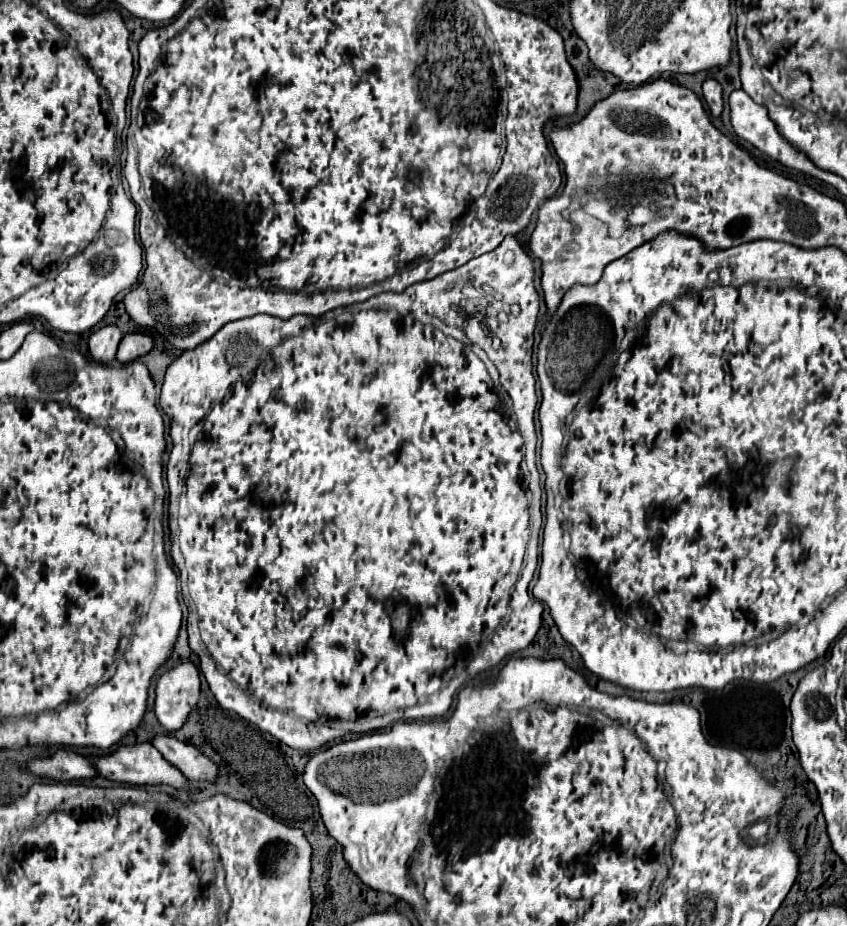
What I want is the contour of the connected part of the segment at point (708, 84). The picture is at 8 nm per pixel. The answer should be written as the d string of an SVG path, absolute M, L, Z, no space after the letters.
M707 79L703 83L703 97L705 97L705 101L711 109L711 115L719 117L721 111L723 111L723 91L721 91L721 85L715 79Z

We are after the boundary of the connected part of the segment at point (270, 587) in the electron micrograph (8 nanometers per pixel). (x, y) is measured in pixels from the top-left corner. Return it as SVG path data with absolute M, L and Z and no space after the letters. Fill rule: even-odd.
M507 235L503 239L503 243L491 251L491 253L485 253L477 259L471 259L469 263L465 263L463 267L455 269L455 271L449 271L449 273L443 273L431 281L421 281L417 285L411 285L405 289L405 293L381 293L381 295L375 295L363 303L357 303L357 305L351 305L351 307L345 307L345 309L335 309L335 311L329 311L327 315L321 315L321 317L309 317L309 315L295 315L287 321L283 319L275 319L271 315L253 315L253 317L247 317L247 319L241 319L241 321L231 321L227 325L223 325L211 339L207 339L205 343L201 343L199 347L195 349L189 349L189 351L183 351L169 367L167 367L167 373L165 373L165 381L163 381L163 387L161 387L161 395L159 395L159 405L163 407L163 411L169 415L169 437L173 441L173 449L171 453L167 455L167 481L175 481L175 473L183 473L183 491L181 491L181 499L171 495L169 491L169 507L168 507L168 526L170 531L170 558L172 563L177 568L179 575L179 584L181 589L181 596L188 607L188 619L187 619L187 635L189 635L189 647L193 653L199 655L199 661L201 661L201 671L209 683L209 689L211 693L215 695L217 703L227 709L227 711L233 711L237 713L239 717L247 719L249 723L257 725L261 731L265 733L271 733L275 739L283 741L285 745L293 747L293 749L317 749L321 747L323 743L329 743L329 741L335 741L335 739L341 739L343 735L349 735L349 733L371 733L371 731L379 731L379 729L387 729L391 727L393 723L397 721L417 721L417 719L427 719L427 721L433 721L433 719L441 719L445 717L445 713L449 711L451 703L453 703L453 695L457 693L457 689L461 689L467 681L475 679L479 673L485 673L489 669L493 669L495 665L499 665L505 657L511 657L513 653L525 649L537 635L537 631L541 629L541 613L543 613L543 605L537 603L537 601L531 601L529 595L527 595L527 585L532 580L535 569L538 562L538 550L540 542L540 532L542 528L542 488L540 485L540 475L537 470L535 449L537 444L537 437L535 437L535 425L533 425L533 411L535 411L535 405L537 405L537 395L535 395L535 377L533 375L533 331L535 331L535 323L537 323L537 313L539 313L539 295L533 287L533 259L521 249L521 245L517 243L517 239L513 235ZM475 275L481 277L481 283L485 281L493 281L493 277L497 279L499 287L501 287L501 293L503 297L499 297L497 293L493 295L493 299L501 301L503 309L507 311L507 317L501 319L499 323L499 339L501 339L501 347L521 347L521 355L515 357L507 357L507 353L501 351L501 347L497 351L489 351L489 357L480 348L473 347L467 349L461 341L455 341L451 337L445 337L439 329L435 329L433 325L425 323L423 319L425 317L435 317L435 315L441 315L439 319L449 323L449 325L459 325L461 329L465 329L469 333L469 327L473 327L473 319L463 315L463 309L461 307L451 307L451 303L459 303L461 297L461 289L467 285L467 283L475 283ZM503 357L501 363L503 369L507 369L507 359L511 363L523 363L523 373L519 375L511 375L509 373L503 373L503 379L501 381L507 381L511 385L511 389L505 389L503 391L493 391L493 383L495 386L499 384L499 377L501 373L498 373L497 361ZM205 417L205 423L203 423L203 431L201 435L195 439L195 447L189 445L189 431L191 427L195 427L195 423L199 423L199 419Z

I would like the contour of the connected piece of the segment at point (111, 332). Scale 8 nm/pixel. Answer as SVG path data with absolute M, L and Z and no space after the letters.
M107 325L107 327L93 331L89 337L89 355L101 363L113 361L121 337L123 333L115 325Z

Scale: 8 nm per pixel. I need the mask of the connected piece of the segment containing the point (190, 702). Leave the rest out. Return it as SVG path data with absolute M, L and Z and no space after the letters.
M191 659L175 663L157 679L155 715L165 729L175 731L185 723L197 699L199 699L199 671L195 663Z

